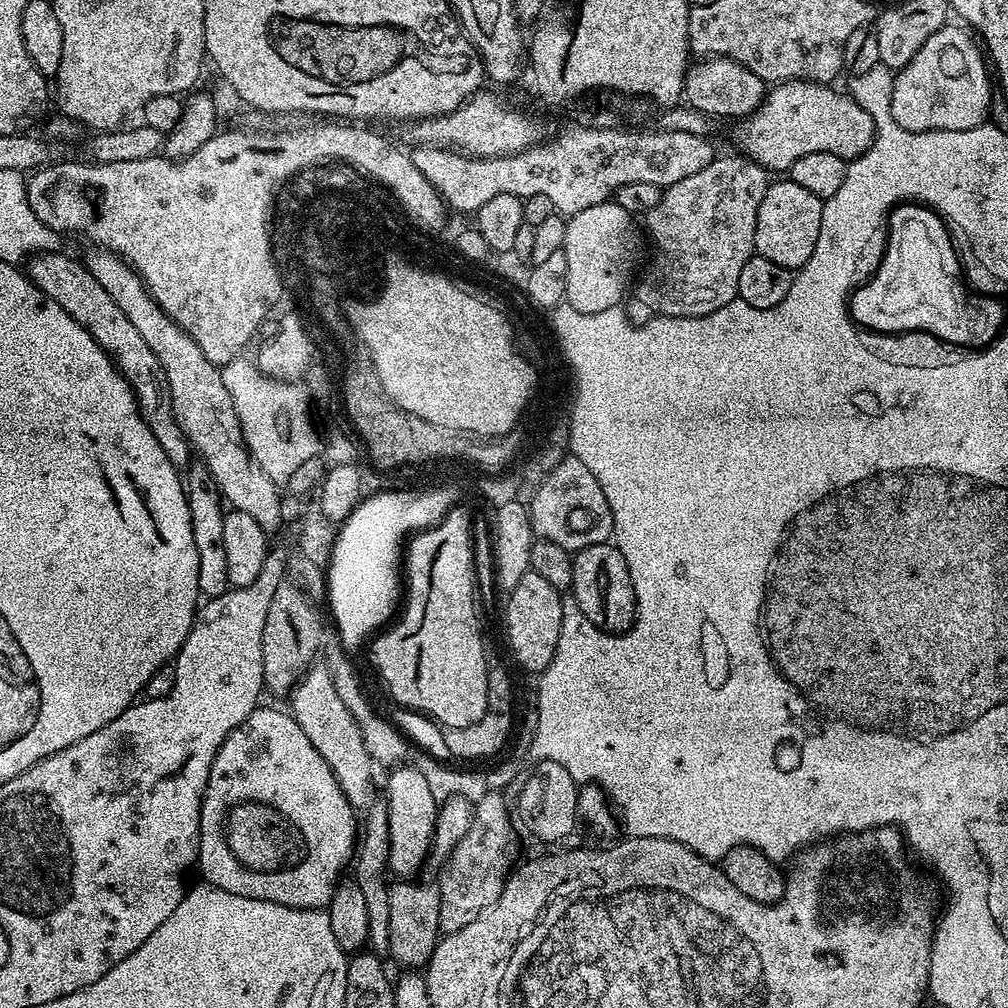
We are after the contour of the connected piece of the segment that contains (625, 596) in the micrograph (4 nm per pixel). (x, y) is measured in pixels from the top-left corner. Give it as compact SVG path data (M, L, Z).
M615 543L586 546L572 557L574 574L570 596L576 605L604 632L619 634L627 632L636 620L634 586L630 582L630 570L622 550Z

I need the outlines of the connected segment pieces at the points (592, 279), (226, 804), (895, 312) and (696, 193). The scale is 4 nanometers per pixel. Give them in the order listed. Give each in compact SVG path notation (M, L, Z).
M612 200L602 202L598 206L589 206L586 210L582 210L581 212L573 212L567 217L566 238L564 239L562 249L566 254L566 294L564 295L564 299L570 306L574 306L574 310L578 310L582 314L598 314L602 310L610 310L621 303L620 299L623 298L624 291L626 291L627 288L629 291L630 285L637 275L636 263L640 260L640 232L642 236L642 228L641 225L640 228L636 225L636 220L637 217L633 215L633 213L622 210L622 206L618 206Z
M258 706L255 708L250 714L250 718L246 718L246 722L242 722L242 726L238 726L228 735L226 742L222 742L222 746L210 766L210 778L200 807L198 869L200 868L201 874L204 875L201 877L207 883L212 884L215 888L226 890L230 894L238 894L242 898L269 900L291 908L324 910L332 901L334 890L342 879L340 871L347 864L348 868L353 859L354 849L358 844L358 816L352 803L349 802L343 790L338 786L336 776L330 770L330 766L326 766L326 758L322 758L322 754L318 754L318 750L314 750L314 742L310 742L310 738L306 738L306 730L302 730L302 726L298 726L298 722L292 717L291 711L279 712L276 708L264 707Z
M901 204L896 207L888 218L887 246L884 248L883 260L876 268L873 276L869 277L872 288L865 285L864 292L856 296L856 312L852 317L853 323L876 324L877 332L883 328L911 328L912 324L920 324L920 328L932 328L941 336L952 336L952 340L964 340L968 336L967 320L964 320L963 297L960 296L960 284L956 284L956 262L953 252L948 248L945 224L942 217L934 217L930 210L921 211L919 208Z
M733 154L717 155L710 166L706 166L706 170L698 170L698 174L690 174L690 178L682 178L682 182L674 182L669 188L663 189L658 206L646 214L646 232L647 235L648 232L652 235L656 257L653 258L648 273L635 281L636 305L633 306L631 315L636 318L644 318L649 314L678 318L705 316L726 306L726 302L737 299L742 266L746 266L756 250L754 226L758 222L758 206L762 203L762 194L766 194L769 183L770 173L767 168L758 166L747 156Z

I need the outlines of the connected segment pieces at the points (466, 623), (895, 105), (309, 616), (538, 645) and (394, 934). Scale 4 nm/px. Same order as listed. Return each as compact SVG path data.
M453 507L439 524L415 533L407 541L406 600L407 596L404 617L400 621L397 619L371 641L372 660L389 694L400 706L421 713L444 728L470 726L470 722L478 722L478 718L489 711L487 660L484 657L486 645L480 637L480 620L476 617L476 584L472 581L472 520L466 509Z
M945 26L930 34L930 38L922 42L922 50L895 73L890 114L894 114L894 122L902 126L902 130L970 130L989 119L994 91L993 81L992 84L988 81L989 65L977 41L963 27L952 27Z
M296 582L280 584L270 602L266 626L262 626L262 670L265 689L276 696L287 697L300 677L313 667L312 659L320 648L320 616L311 603L315 604Z
M534 571L526 572L518 581L518 586L507 593L508 605L504 608L504 624L508 627L508 644L512 647L512 656L528 672L539 674L550 666L550 658L554 658L554 650L558 646L558 636L562 630L562 592L550 586L542 574Z
M404 878L389 887L390 918L389 918L389 950L388 956L396 959L401 969L420 970L427 965L428 959L434 954L437 940L441 939L440 919L440 889L435 883L416 878Z

